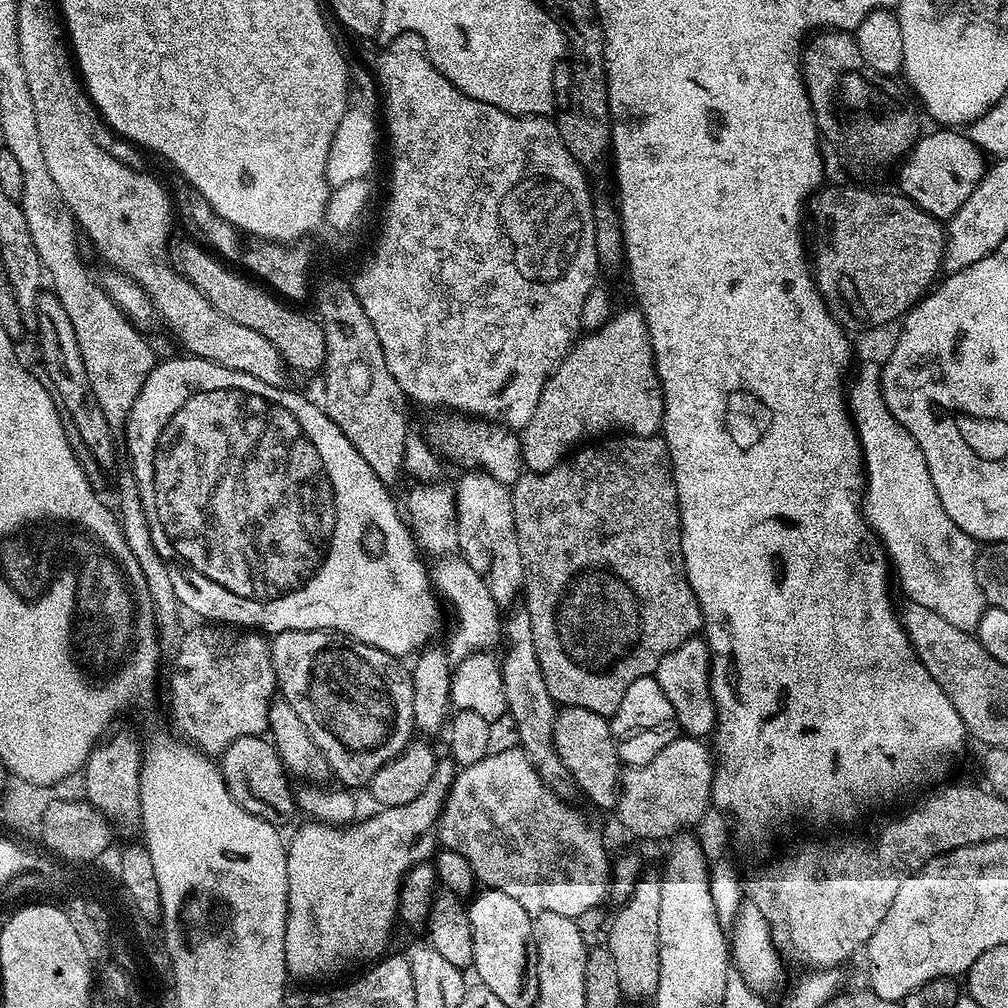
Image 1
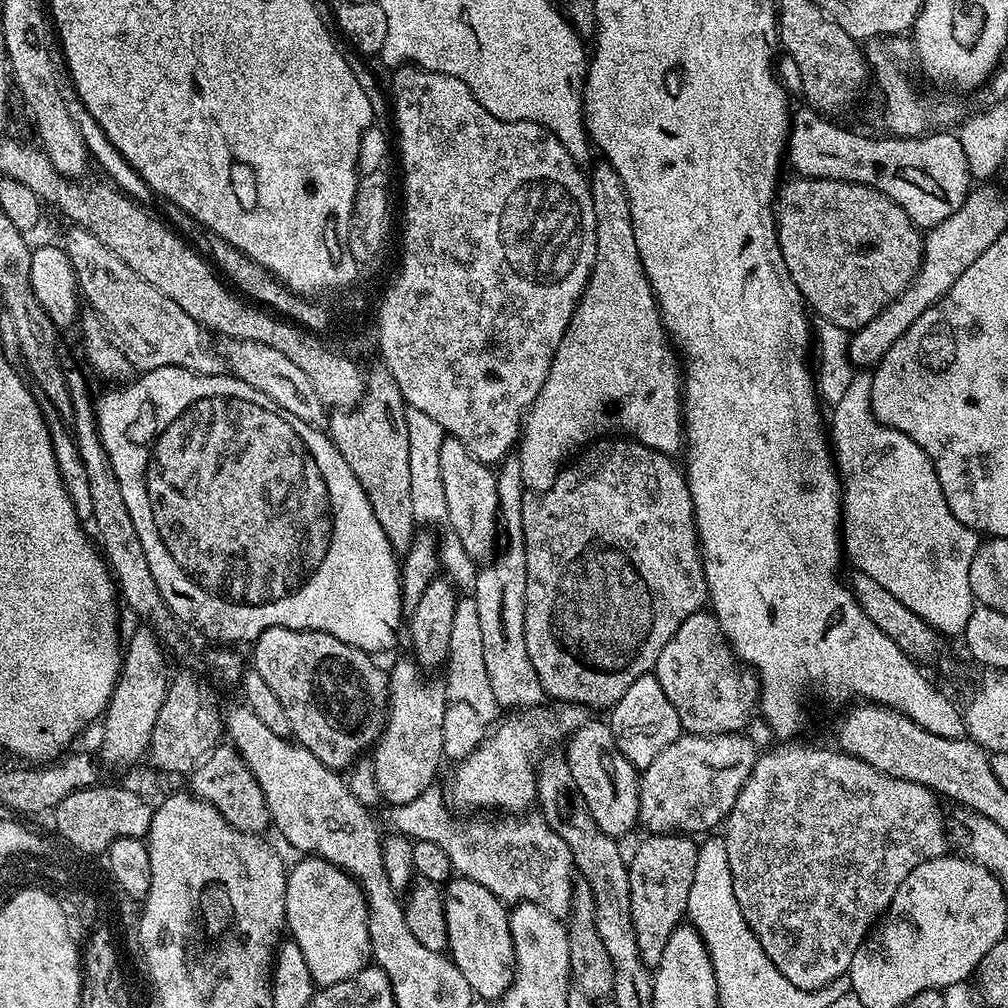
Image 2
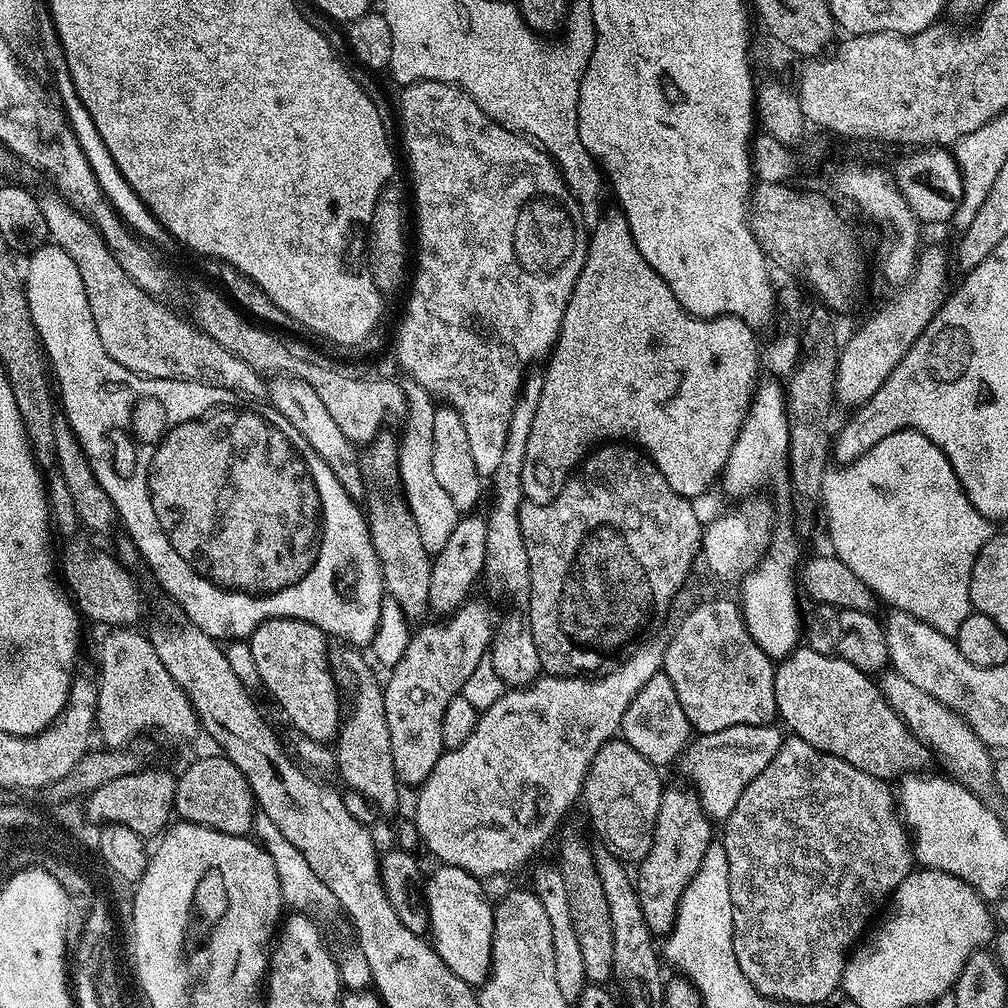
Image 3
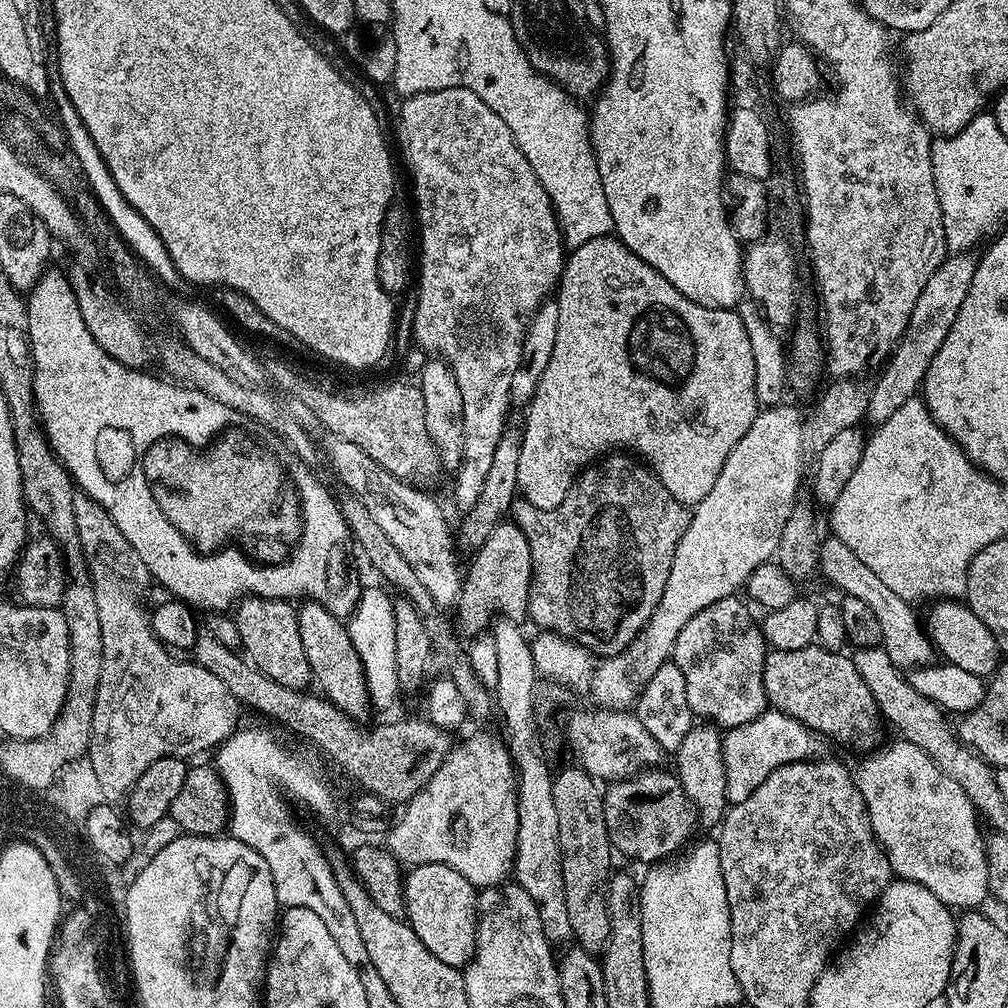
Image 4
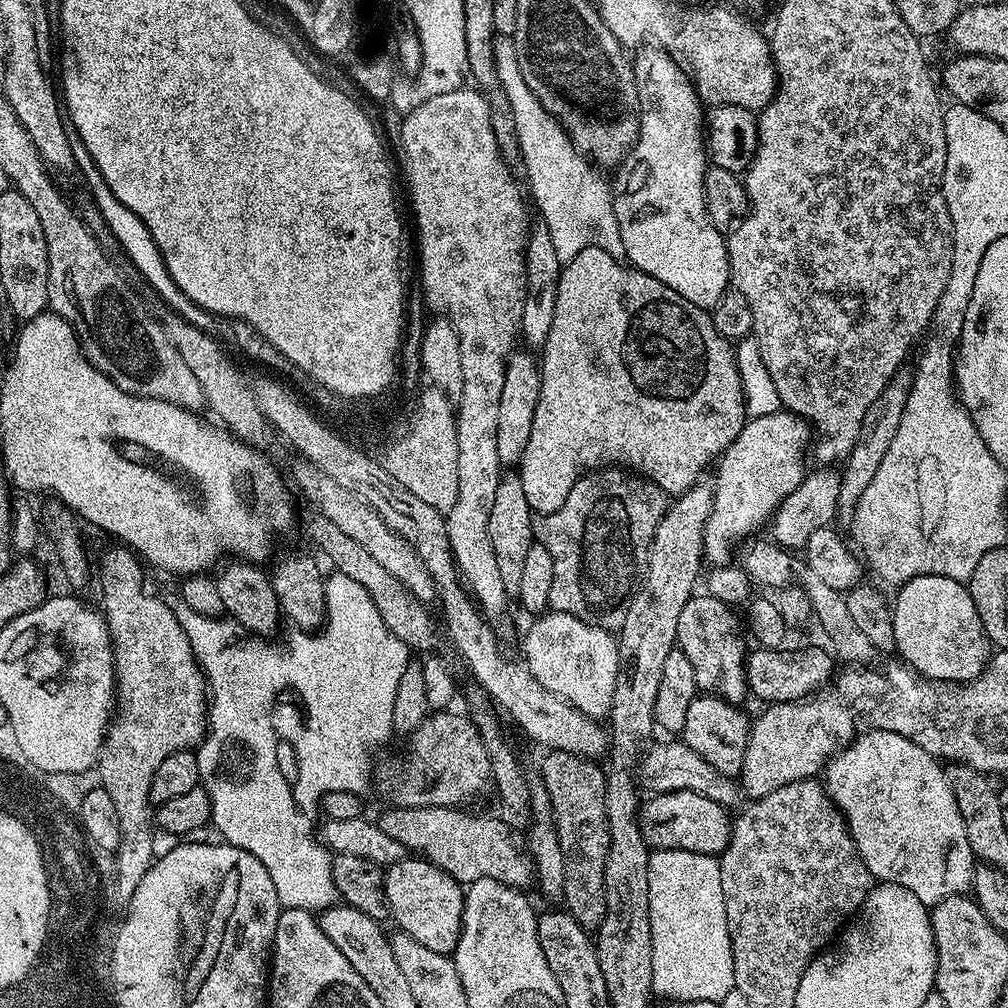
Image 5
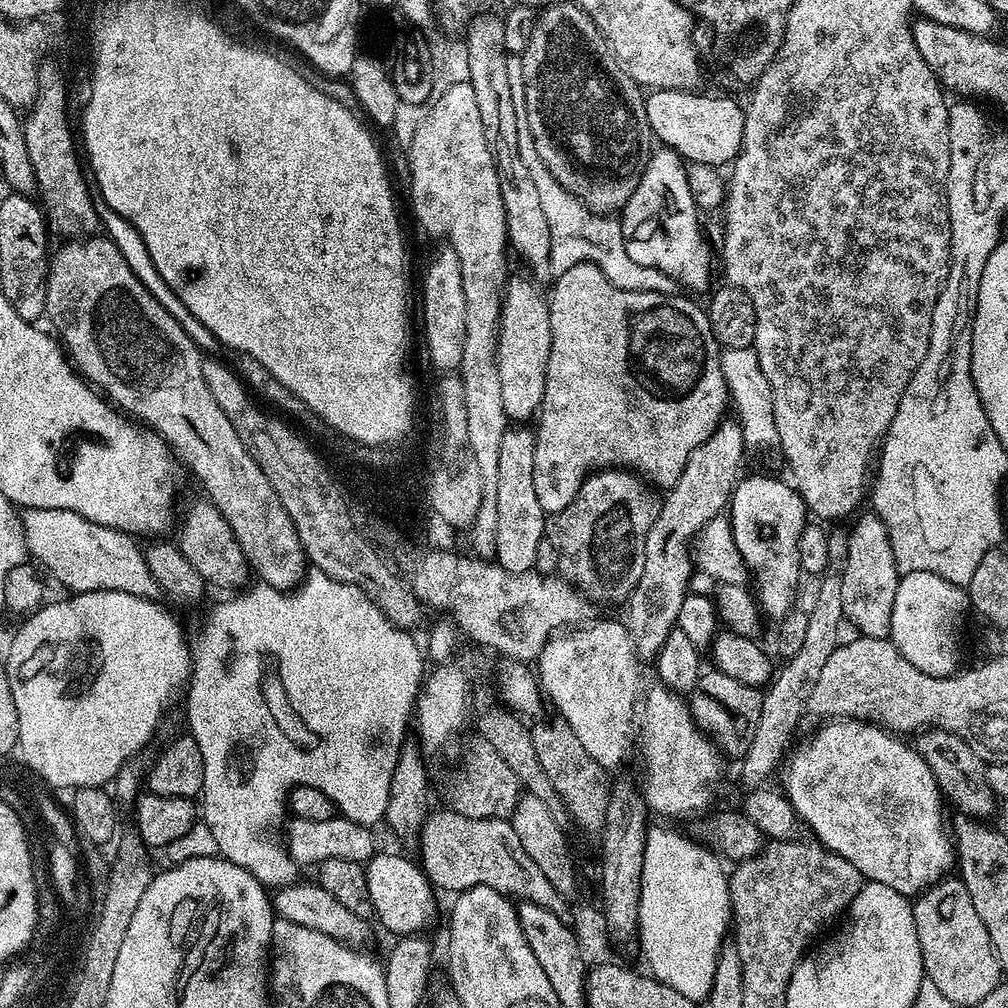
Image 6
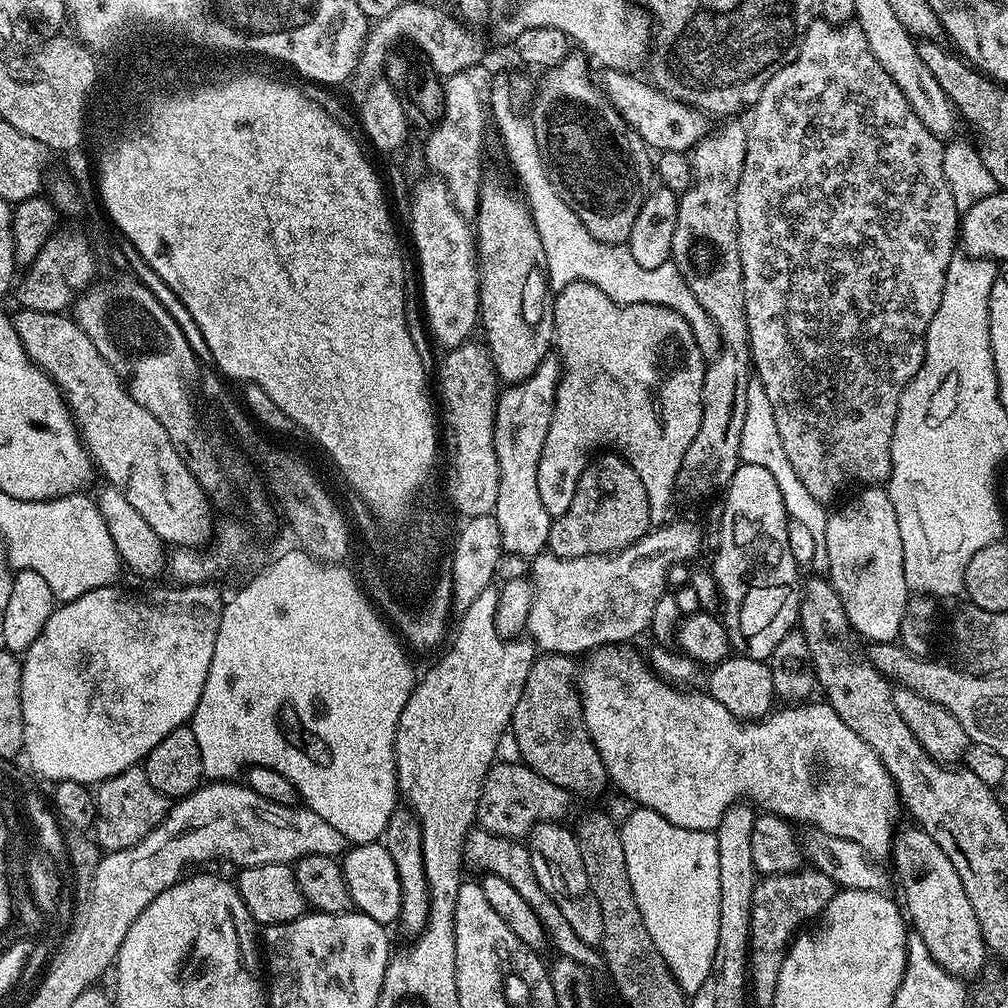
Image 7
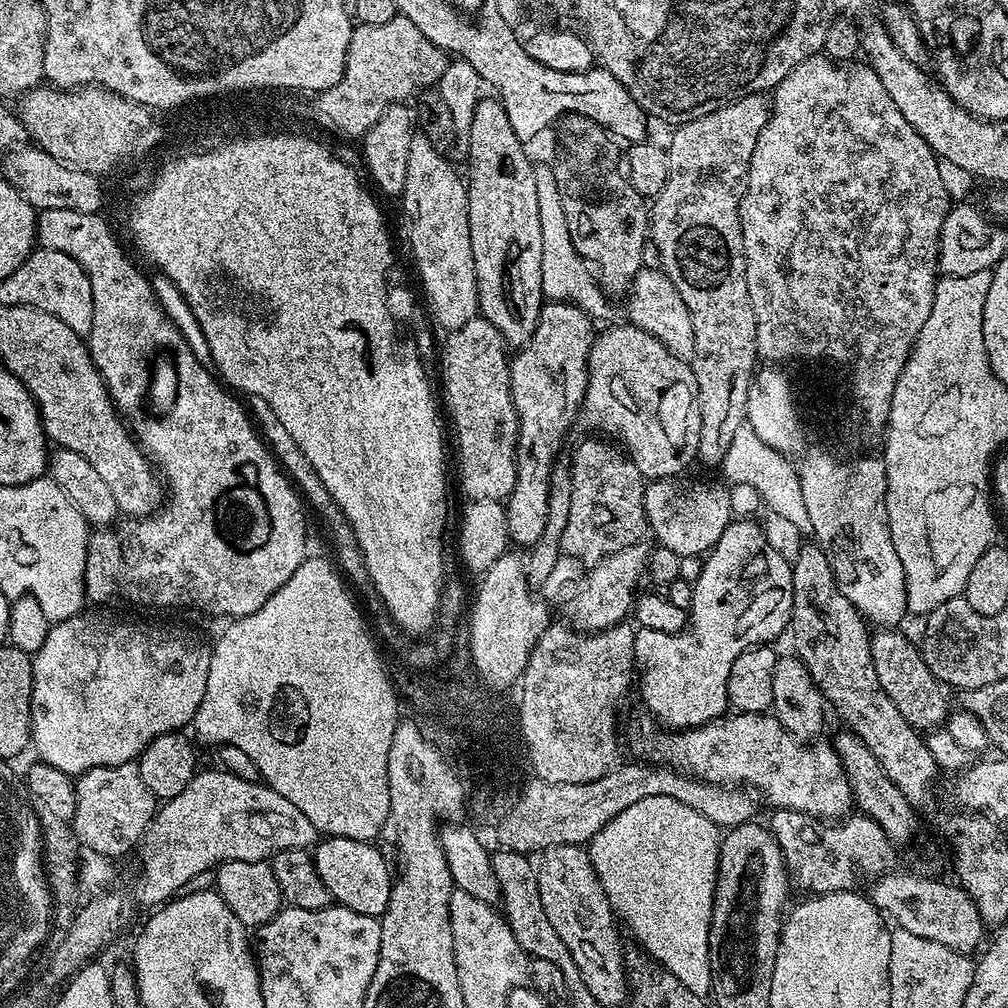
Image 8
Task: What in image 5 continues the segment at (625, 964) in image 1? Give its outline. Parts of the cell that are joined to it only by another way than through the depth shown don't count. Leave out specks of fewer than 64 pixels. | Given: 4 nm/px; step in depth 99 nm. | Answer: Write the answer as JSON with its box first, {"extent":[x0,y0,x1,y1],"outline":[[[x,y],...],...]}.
{"extent":[682,694,750,777],"outline":[[[698,694],[686,709],[686,726],[682,733],[682,743],[694,750],[710,764],[718,774],[739,777],[742,770],[742,758],[746,756],[746,742],[750,716],[744,713],[743,707],[731,704],[720,696],[711,694]]]}

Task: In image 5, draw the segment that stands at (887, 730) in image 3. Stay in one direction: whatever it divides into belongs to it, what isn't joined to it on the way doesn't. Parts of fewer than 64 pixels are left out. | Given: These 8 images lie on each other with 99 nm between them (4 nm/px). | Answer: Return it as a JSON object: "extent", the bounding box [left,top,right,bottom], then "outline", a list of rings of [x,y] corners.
{"extent":[744,647,834,704],"outline":[[[753,647],[744,661],[748,690],[753,697],[768,704],[791,704],[799,702],[830,683],[834,676],[834,656],[831,651],[820,648],[804,648],[801,652],[786,652],[774,648]]]}

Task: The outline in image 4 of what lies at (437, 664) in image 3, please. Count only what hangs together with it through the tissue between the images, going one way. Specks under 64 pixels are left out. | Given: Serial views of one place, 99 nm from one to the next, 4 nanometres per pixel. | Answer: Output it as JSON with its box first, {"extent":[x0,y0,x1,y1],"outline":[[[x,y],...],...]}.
{"extent":[458,518,532,634],"outline":[[[504,518],[494,526],[471,558],[472,565],[466,568],[458,601],[458,609],[464,615],[465,630],[471,634],[483,633],[497,614],[509,620],[523,621],[528,616],[528,592],[532,589],[532,559],[526,534],[522,534],[511,519]]]}

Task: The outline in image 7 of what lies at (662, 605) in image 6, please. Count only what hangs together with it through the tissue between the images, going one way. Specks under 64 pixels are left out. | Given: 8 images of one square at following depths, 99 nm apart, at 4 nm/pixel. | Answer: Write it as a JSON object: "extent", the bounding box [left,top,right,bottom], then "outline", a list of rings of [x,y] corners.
{"extent":[670,119,750,496],"outline":[[[725,119],[721,128],[713,127],[690,150],[692,185],[679,193],[676,201],[670,257],[671,263],[678,266],[686,286],[690,286],[690,294],[698,298],[698,306],[706,310],[722,342],[720,352],[707,361],[702,390],[702,422],[698,434],[694,434],[694,442],[690,442],[690,450],[686,450],[686,458],[682,458],[676,479],[677,489],[689,488],[700,496],[715,488],[727,489],[734,478],[734,470],[742,463],[739,443],[750,381],[748,319],[744,313],[742,264],[736,228],[736,187],[746,158],[748,129],[736,120],[739,119]]]}

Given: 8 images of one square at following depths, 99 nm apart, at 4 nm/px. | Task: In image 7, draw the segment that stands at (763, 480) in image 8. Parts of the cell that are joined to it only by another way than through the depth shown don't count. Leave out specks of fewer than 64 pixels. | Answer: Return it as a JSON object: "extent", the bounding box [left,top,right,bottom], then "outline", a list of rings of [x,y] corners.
{"extent":[739,380,830,578],"outline":[[[758,380],[749,381],[747,386],[746,417],[743,418],[739,454],[743,463],[763,466],[774,475],[774,482],[777,483],[779,493],[782,494],[789,519],[801,522],[813,537],[814,558],[810,565],[810,570],[813,570],[812,574],[820,578],[827,577],[830,568],[826,553],[826,522],[829,517],[828,510],[825,510],[827,507],[821,501],[811,498],[806,486],[799,481],[798,474],[795,473],[794,466],[791,465],[782,447],[778,428],[774,425],[774,410],[770,405],[770,398],[767,397],[765,388]]]}

